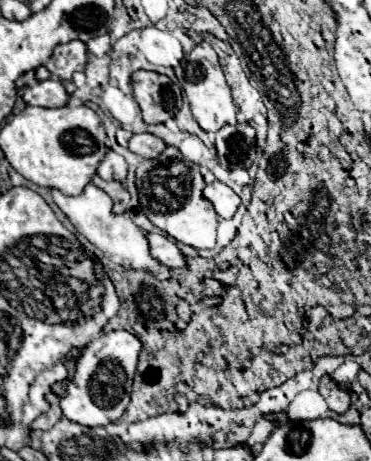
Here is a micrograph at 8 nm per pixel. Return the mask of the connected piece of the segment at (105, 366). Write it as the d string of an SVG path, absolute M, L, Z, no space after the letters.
M118 330L94 338L82 350L76 362L76 374L68 384L66 396L60 400L64 416L76 424L90 426L90 428L108 426L120 420L130 402L130 384L124 384L124 376L134 376L140 348L142 348L140 340L126 330Z

